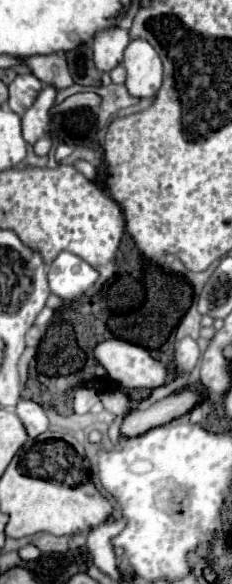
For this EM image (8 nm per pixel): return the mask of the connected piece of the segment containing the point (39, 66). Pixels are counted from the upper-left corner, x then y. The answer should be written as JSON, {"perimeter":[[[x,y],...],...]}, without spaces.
{"perimeter":[[[61,53],[21,57],[21,63],[25,67],[29,67],[31,73],[35,73],[35,77],[39,77],[39,81],[55,85],[57,89],[65,89],[65,87],[73,85],[65,55],[61,55]]]}

